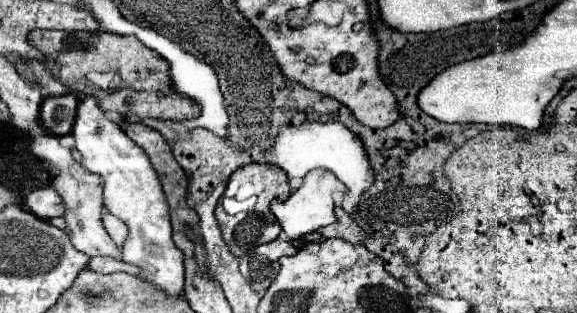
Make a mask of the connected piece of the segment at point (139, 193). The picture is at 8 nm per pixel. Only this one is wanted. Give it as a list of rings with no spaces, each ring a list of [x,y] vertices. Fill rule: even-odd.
[[[86,96],[78,104],[76,122],[72,128],[74,146],[82,154],[82,166],[90,172],[96,172],[104,180],[104,212],[110,212],[118,216],[128,226],[128,238],[122,246],[122,260],[128,264],[134,264],[144,270],[144,280],[148,280],[152,286],[162,288],[170,296],[180,296],[184,290],[184,254],[178,250],[172,242],[172,228],[170,228],[170,216],[168,216],[168,204],[160,186],[160,180],[154,172],[154,168],[148,162],[148,156],[144,156],[142,148],[132,142],[120,124],[116,124],[112,118],[108,118],[102,108],[98,106],[98,100],[92,96]]]

